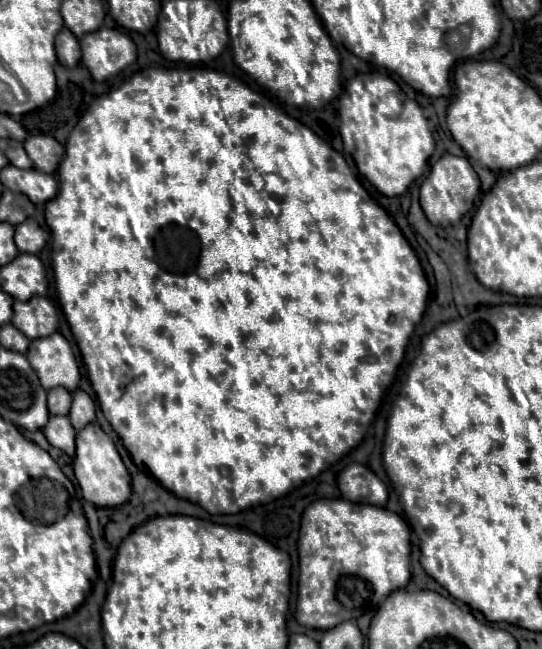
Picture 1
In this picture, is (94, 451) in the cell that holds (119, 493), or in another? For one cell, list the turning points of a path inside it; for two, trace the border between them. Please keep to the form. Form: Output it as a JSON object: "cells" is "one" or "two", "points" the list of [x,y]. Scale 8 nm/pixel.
{"cells":"one","points":[[120,482]]}

